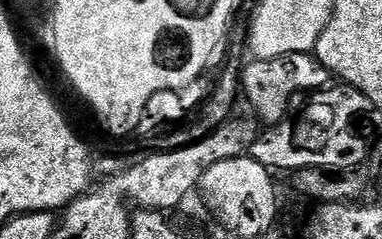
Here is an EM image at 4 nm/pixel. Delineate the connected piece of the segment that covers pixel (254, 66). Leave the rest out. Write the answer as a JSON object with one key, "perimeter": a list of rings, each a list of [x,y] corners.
{"perimeter":[[[309,52],[284,54],[276,58],[251,59],[240,73],[240,96],[246,104],[266,122],[281,121],[287,111],[290,99],[298,93],[314,93],[331,83],[328,69],[319,62],[318,57]]]}

